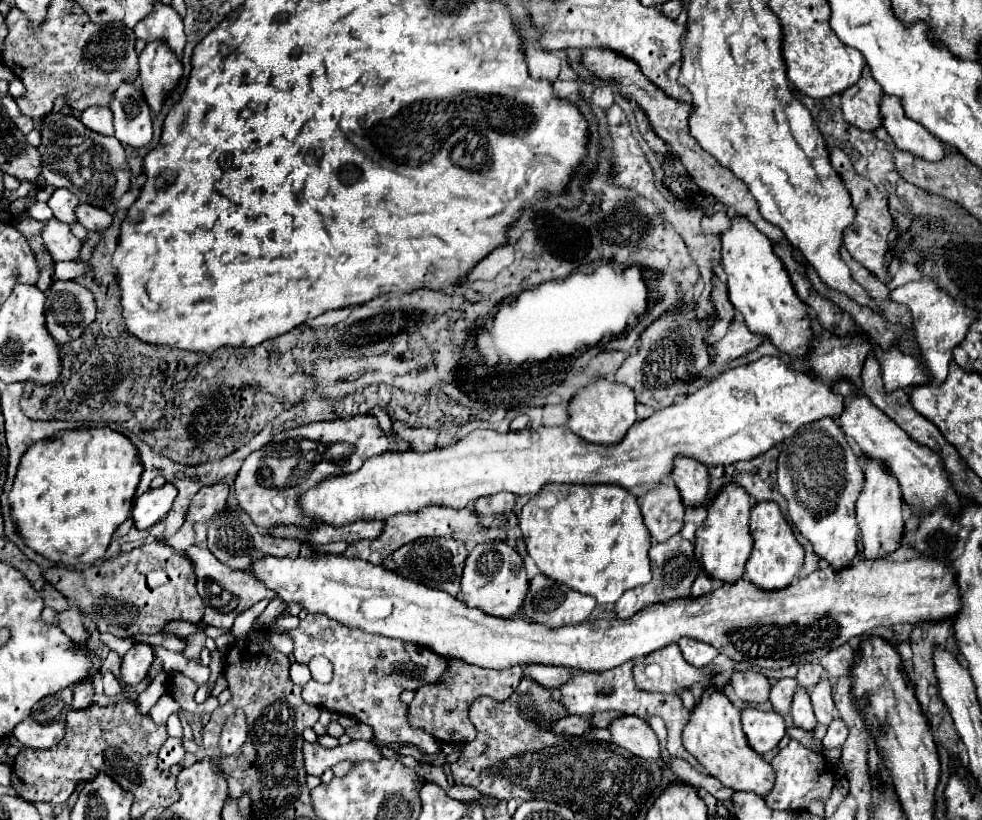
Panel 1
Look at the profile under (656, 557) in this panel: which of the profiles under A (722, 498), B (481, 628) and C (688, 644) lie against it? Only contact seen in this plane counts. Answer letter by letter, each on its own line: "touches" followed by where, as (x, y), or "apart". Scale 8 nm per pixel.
A: touches (695, 556)
B: touches (652, 604)
C: apart

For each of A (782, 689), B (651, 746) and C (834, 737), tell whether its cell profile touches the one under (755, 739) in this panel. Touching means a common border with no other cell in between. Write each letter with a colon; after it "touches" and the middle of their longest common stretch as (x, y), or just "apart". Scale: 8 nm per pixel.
A: touches (778, 712)
B: apart
C: apart

